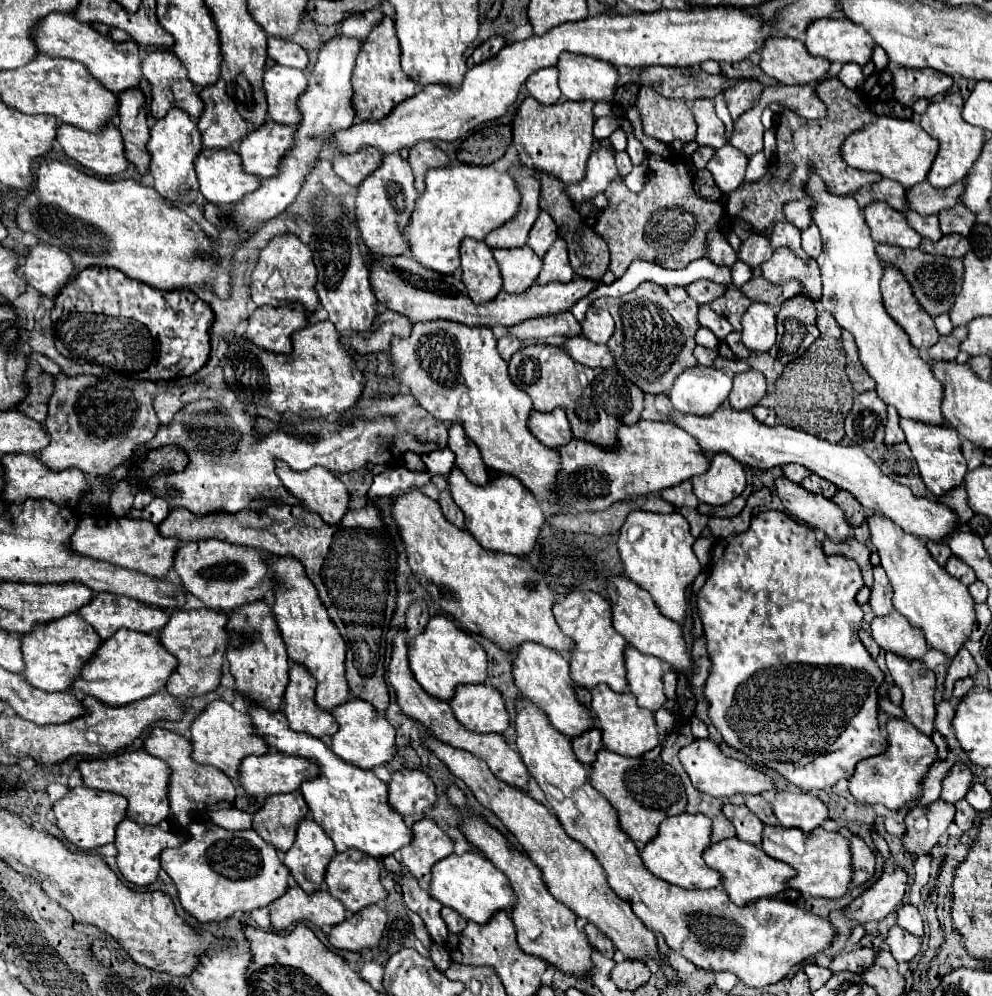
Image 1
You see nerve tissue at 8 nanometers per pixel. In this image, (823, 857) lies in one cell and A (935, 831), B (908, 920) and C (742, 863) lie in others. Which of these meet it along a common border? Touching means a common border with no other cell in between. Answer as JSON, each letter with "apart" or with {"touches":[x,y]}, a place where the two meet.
{"A":"apart","B":"apart","C":{"touches":[781,861]}}

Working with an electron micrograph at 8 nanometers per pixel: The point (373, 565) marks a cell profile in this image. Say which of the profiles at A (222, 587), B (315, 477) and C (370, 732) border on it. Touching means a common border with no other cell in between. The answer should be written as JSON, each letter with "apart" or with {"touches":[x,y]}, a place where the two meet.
{"A":{"touches":[226,541]},"B":{"touches":[321,516]},"C":{"touches":[369,703]}}

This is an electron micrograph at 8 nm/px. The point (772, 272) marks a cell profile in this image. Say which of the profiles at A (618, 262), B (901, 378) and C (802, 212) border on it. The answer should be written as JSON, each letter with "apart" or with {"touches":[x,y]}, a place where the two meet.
{"A":"apart","B":{"touches":[820,279]},"C":"apart"}

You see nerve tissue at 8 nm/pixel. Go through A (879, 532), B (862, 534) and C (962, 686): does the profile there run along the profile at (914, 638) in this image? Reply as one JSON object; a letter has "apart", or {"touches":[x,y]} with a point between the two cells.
{"A":{"touches":[913,625]},"B":"apart","C":"apart"}

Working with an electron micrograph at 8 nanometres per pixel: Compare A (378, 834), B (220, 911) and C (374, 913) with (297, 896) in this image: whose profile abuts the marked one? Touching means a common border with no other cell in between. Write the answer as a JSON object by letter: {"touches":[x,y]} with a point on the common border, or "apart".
{"A":"apart","B":{"touches":[278,897]},"C":{"touches":[341,921]}}

